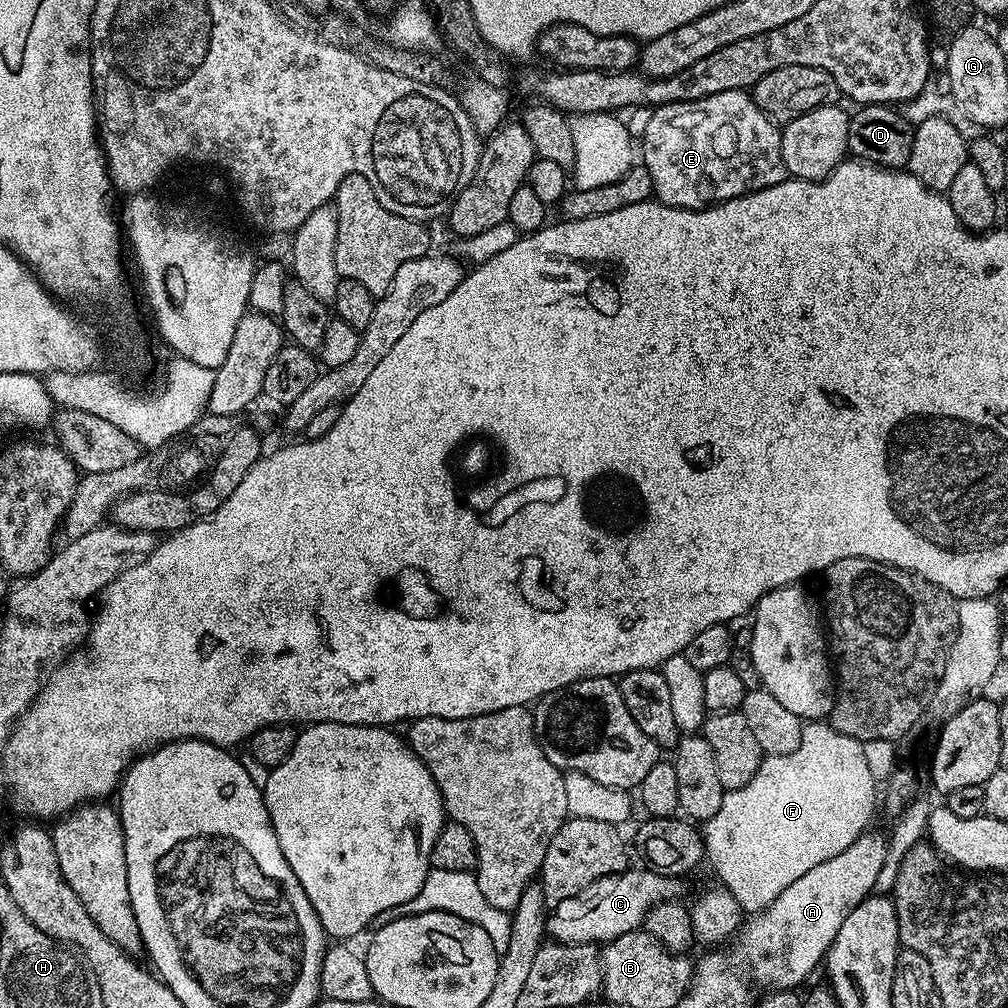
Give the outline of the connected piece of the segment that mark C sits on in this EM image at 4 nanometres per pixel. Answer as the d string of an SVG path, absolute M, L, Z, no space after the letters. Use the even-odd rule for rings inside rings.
M632 866L618 874L598 878L593 884L588 885L583 895L571 896L555 904L546 916L547 935L558 944L595 944L600 946L609 940L622 938L622 934L637 931L643 925L646 914L650 914L650 910L654 910L654 906L667 900L680 900L683 897L685 881L681 877L654 872L647 866L639 867Z

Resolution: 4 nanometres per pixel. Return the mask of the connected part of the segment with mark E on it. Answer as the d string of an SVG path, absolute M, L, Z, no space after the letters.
M745 89L722 90L722 94L710 94L706 98L698 98L690 102L664 104L661 108L651 109L649 116L652 117L644 124L644 160L642 160L642 164L643 167L650 170L655 199L666 206L671 208L710 208L722 203L723 200L733 200L736 196L746 196L749 192L757 192L763 188L780 184L788 176L788 170L782 160L781 129L778 127L777 121L767 116L757 106L756 101L752 99Z

